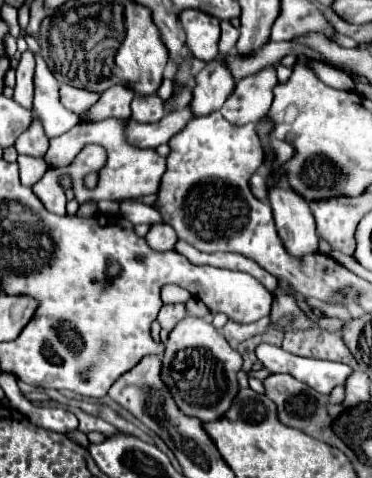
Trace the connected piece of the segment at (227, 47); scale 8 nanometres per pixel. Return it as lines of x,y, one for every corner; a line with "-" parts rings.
222,22
222,36
220,36
220,54
226,56
234,50
238,42
238,30
230,22

